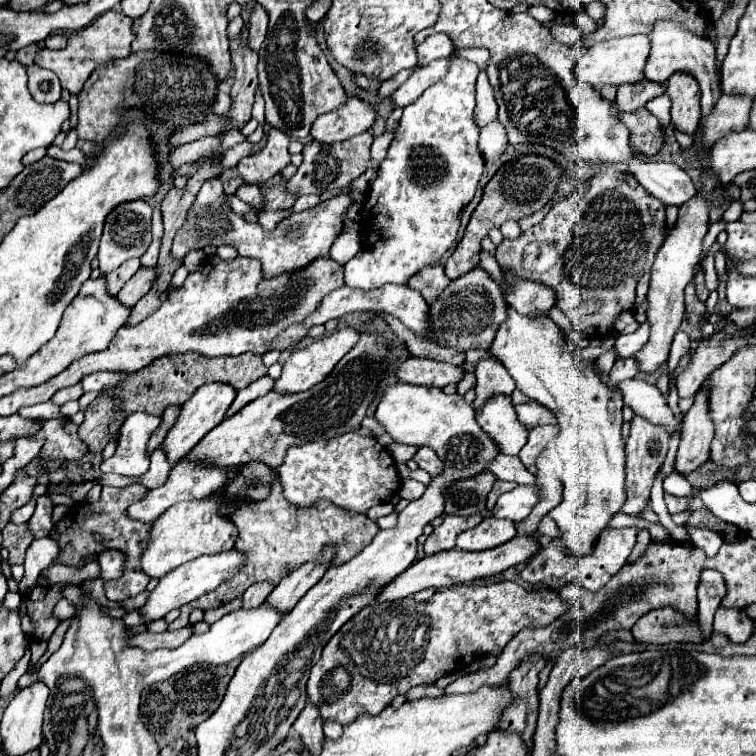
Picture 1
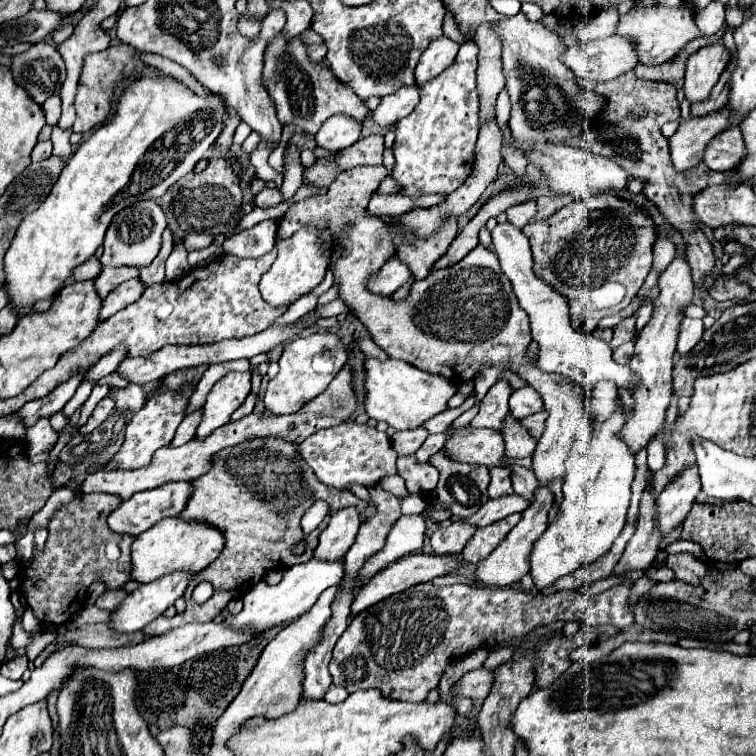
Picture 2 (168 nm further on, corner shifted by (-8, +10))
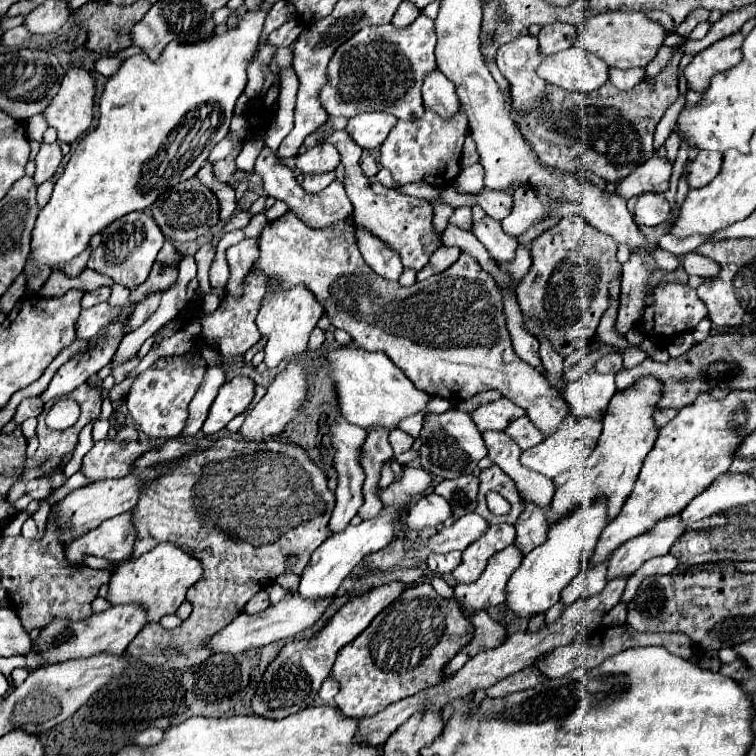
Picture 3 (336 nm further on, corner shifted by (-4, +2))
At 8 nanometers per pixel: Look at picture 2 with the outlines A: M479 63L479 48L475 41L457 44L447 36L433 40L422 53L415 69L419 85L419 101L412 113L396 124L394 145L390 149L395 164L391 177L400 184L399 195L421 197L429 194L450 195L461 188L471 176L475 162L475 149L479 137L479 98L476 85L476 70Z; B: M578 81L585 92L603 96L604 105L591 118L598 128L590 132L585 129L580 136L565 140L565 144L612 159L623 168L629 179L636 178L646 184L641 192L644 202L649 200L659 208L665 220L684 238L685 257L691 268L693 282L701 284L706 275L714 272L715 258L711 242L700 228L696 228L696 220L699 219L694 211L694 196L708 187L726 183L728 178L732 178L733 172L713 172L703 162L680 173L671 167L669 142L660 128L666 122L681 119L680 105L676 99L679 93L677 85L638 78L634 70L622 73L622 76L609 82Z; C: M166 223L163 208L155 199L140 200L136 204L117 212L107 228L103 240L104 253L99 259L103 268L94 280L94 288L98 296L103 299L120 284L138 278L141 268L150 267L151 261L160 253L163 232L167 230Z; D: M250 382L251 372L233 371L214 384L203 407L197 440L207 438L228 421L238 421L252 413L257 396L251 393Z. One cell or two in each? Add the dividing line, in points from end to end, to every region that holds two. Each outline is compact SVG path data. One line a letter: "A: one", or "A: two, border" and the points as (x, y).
A: two, border (461, 45), (458, 48), (456, 59), (449, 66), (439, 75), (419, 86)
B: one
C: two, border (103, 267), (133, 266), (139, 269)
D: two, border (250, 392), (229, 416), (230, 420)

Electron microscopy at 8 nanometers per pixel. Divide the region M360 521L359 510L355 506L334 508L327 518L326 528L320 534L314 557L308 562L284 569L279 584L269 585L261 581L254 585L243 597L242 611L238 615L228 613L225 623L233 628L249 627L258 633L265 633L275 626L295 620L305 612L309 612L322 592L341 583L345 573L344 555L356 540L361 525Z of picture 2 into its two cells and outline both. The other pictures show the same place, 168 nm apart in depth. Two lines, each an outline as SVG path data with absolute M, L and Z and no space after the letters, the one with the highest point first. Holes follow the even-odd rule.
M355 506L334 508L327 518L326 528L320 534L314 557L322 559L344 557L356 540L360 521L359 510Z
M312 557L308 562L290 566L290 568L283 570L283 577L279 584L269 585L261 581L250 588L243 597L244 608L242 611L238 615L228 613L228 616L225 617L225 623L237 629L249 627L258 633L270 631L275 626L295 620L305 612L309 612L322 592L341 583L344 573L344 557L338 559Z

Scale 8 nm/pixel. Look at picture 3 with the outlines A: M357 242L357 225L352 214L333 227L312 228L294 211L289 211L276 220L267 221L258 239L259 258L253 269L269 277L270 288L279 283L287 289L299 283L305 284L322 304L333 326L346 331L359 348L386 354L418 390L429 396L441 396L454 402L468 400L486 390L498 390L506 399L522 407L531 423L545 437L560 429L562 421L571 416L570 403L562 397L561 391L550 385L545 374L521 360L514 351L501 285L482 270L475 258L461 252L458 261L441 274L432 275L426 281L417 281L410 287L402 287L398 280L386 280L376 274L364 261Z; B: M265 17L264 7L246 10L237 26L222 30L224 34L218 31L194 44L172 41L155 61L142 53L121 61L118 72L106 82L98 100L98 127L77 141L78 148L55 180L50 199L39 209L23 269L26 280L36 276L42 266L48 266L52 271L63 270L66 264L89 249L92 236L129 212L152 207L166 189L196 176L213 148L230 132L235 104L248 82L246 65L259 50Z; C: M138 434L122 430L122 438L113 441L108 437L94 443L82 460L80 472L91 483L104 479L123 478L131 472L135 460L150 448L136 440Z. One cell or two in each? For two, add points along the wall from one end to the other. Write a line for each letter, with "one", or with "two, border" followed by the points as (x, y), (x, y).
A: one
B: one
C: one

